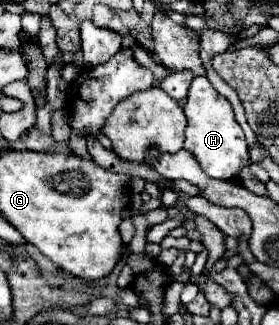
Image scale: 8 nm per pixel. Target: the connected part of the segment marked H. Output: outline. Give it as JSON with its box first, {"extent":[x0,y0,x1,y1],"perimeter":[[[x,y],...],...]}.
{"extent":[159,72,250,178],"perimeter":[[[171,72],[163,80],[159,80],[159,88],[165,90],[171,98],[185,98],[188,92],[187,102],[183,108],[189,122],[185,142],[189,144],[189,152],[197,156],[205,174],[209,174],[211,178],[235,178],[239,169],[250,159],[245,134],[239,122],[235,120],[231,104],[211,86],[207,76],[197,76],[195,80],[193,78],[193,72]]]}

